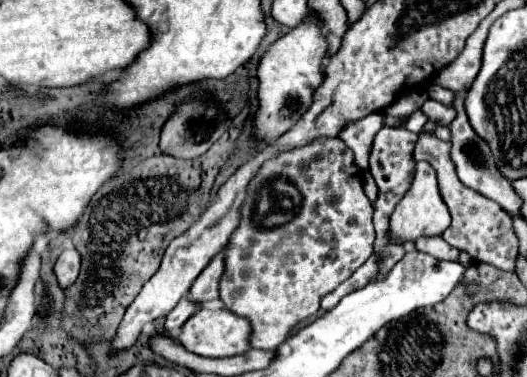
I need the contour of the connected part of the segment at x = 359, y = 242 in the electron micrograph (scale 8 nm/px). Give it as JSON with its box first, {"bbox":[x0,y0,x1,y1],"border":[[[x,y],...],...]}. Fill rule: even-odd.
{"bbox":[221,139,375,351],"border":[[[315,139],[311,145],[281,153],[277,159],[267,161],[249,185],[247,201],[243,203],[243,219],[237,231],[231,235],[227,253],[227,271],[221,279],[221,299],[225,307],[239,317],[251,321],[253,335],[251,345],[263,351],[275,351],[275,347],[287,339],[291,327],[301,319],[319,311],[319,301],[323,295],[331,293],[337,285],[349,279],[355,269],[359,269],[373,253],[375,229],[373,229],[373,205],[363,193],[363,171],[353,163],[353,151],[339,139]],[[273,179],[289,181],[301,195],[301,205],[285,223],[275,223],[273,227],[263,227],[257,213],[259,189],[257,185],[271,185]]]}

